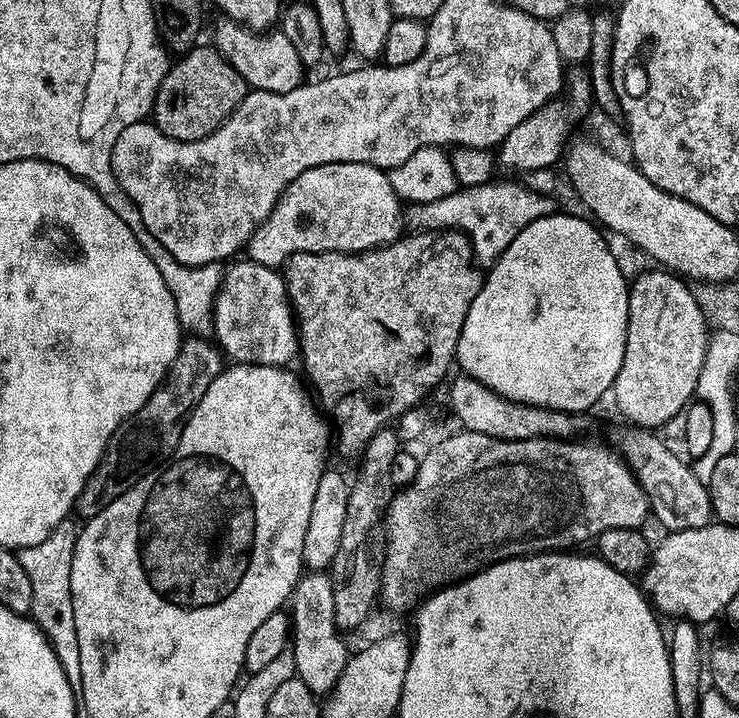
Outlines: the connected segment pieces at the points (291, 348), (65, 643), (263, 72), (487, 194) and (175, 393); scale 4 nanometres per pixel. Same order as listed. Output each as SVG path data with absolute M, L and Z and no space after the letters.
M247 258L240 259L224 268L224 281L220 283L216 304L212 307L215 343L225 357L233 356L231 359L241 364L291 365L291 360L295 361L298 356L298 325L292 303L288 301L283 275L275 268L267 268Z
M69 518L54 528L50 535L38 546L19 549L22 570L26 570L26 578L30 578L30 586L34 590L31 619L44 631L44 637L52 643L58 662L62 662L62 670L74 690L82 686L82 666L78 658L78 630L74 630L74 602L70 594L70 566L76 549L78 524Z
M220 18L216 24L214 47L228 59L234 70L238 70L238 74L242 74L249 89L258 92L289 92L305 83L304 64L298 58L294 46L290 46L290 38L286 38L286 34L282 31L259 32L255 28L246 28L242 24L237 24L234 20Z
M498 180L469 188L460 186L448 197L411 205L406 212L407 227L409 224L412 227L409 229L425 232L463 232L472 244L476 263L481 266L495 264L497 258L506 250L506 246L510 246L510 242L514 242L514 238L522 230L526 230L530 222L538 222L538 218L553 215L557 211L556 204L550 197L543 196L524 184Z
M193 335L181 339L178 354L154 394L150 394L148 401L114 430L94 474L90 474L82 494L78 494L74 509L77 517L96 516L106 510L114 498L126 494L126 490L135 486L147 472L160 467L172 455L182 438L189 414L198 402L202 402L202 394L210 390L210 382L218 378L222 370L220 360L221 349L211 339Z

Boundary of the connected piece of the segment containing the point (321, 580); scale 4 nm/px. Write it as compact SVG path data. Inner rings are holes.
M309 571L301 575L296 589L290 597L290 619L292 635L290 651L296 663L296 676L317 698L327 697L335 688L350 655L344 645L342 630L334 618L334 590L331 575L323 571Z

